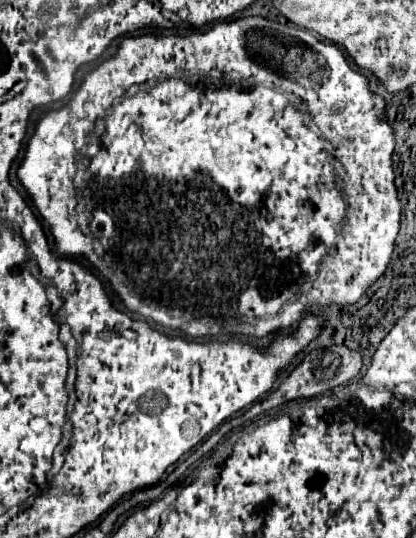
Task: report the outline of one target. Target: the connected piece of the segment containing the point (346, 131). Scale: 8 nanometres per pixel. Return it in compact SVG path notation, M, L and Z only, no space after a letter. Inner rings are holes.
M248 16L248 18L238 18L238 20L232 20L232 22L222 22L222 24L216 24L216 26L214 26L214 28L210 28L210 30L208 30L208 32L192 32L192 34L188 34L188 36L178 36L178 34L174 34L174 36L138 36L138 38L124 38L124 40L122 40L122 44L120 44L120 48L118 48L118 52L116 52L116 56L114 56L114 58L110 58L110 60L106 60L106 62L102 62L102 66L100 66L100 68L98 68L98 70L96 70L96 72L92 72L92 74L88 74L88 76L86 76L86 78L84 78L84 82L82 82L82 86L80 86L80 88L78 88L78 90L76 90L76 94L74 94L74 100L72 100L72 102L70 102L70 104L66 104L66 106L64 106L64 108L60 108L60 110L56 110L56 112L50 112L50 114L46 114L46 118L40 118L40 120L38 120L38 126L36 126L36 132L34 132L34 136L32 136L32 138L30 138L30 142L28 142L28 148L26 148L26 156L24 156L24 160L22 160L22 164L20 164L20 168L18 168L18 180L20 180L20 182L22 182L22 186L24 186L24 188L26 188L26 192L28 192L28 194L30 194L30 198L32 198L32 202L34 202L34 206L36 206L36 208L38 208L38 212L40 212L40 214L42 214L42 218L44 218L44 220L46 220L46 222L50 222L50 226L52 226L52 234L54 234L54 238L56 238L56 242L58 242L58 244L56 244L56 246L58 246L58 254L62 254L62 256L84 256L84 258L86 258L86 260L88 260L88 262L90 262L90 264L92 264L92 266L94 266L94 268L96 268L96 270L98 270L98 272L100 272L100 276L102 276L102 278L104 278L104 280L106 280L106 282L108 282L108 284L110 284L110 286L112 286L112 290L114 290L114 292L116 292L116 294L118 294L118 296L120 296L120 300L122 300L122 302L124 302L124 306L126 306L126 308L128 308L128 310L130 310L130 312L132 312L132 314L134 314L134 316L138 316L138 318L144 318L144 320L148 320L148 322L154 322L154 324L158 324L158 326L162 326L162 328L168 328L168 330L180 330L180 332L184 332L184 334L186 334L186 336L190 336L190 338L196 338L196 340L208 340L208 338L224 338L224 336L230 336L230 334L236 334L236 336L240 336L240 334L244 334L244 336L256 336L256 338L260 338L260 336L266 336L266 334L270 334L270 332L272 332L272 330L278 330L278 328L288 328L288 326L292 326L292 324L294 324L294 322L298 322L298 320L300 320L300 318L302 318L302 314L304 314L304 312L306 312L306 310L308 310L308 308L310 308L310 306L314 306L314 304L318 304L318 308L322 308L322 306L326 306L326 304L330 304L330 302L336 302L336 304L352 304L352 302L356 302L356 300L358 300L358 298L360 298L360 296L362 296L362 294L364 294L364 292L366 292L366 290L368 290L368 284L372 284L372 282L376 282L376 280L378 280L378 278L380 278L380 276L382 276L382 274L384 274L384 270L386 270L386 266L388 266L388 262L390 262L390 256L392 256L392 250L394 250L394 240L396 240L396 236L398 236L398 230L400 230L400 202L398 202L398 196L396 196L396 186L394 186L394 172L392 172L392 160L390 160L390 158L392 158L392 152L394 152L394 136L392 136L392 128L390 128L390 126L388 126L388 124L386 124L386 122L384 122L384 118L382 118L382 116L384 116L384 100L382 100L382 98L380 98L380 96L376 96L376 94L372 94L372 90L370 90L370 86L368 86L368 80L366 80L366 78L364 78L364 76L362 76L362 72L360 72L360 70L356 70L356 68L352 68L352 66L348 66L348 62L346 62L346 58L344 58L344 54L342 54L342 52L340 52L340 50L338 50L338 48L336 48L336 46L334 46L334 44L330 44L330 42L322 42L322 40L320 40L320 38L316 38L316 34L312 34L312 32L308 32L308 30L304 30L304 28L300 28L300 26L294 26L294 24L278 24L278 22L272 22L272 20L266 20L266 18L260 18L260 16ZM132 86L138 86L138 94L134 94L134 96L130 96L130 98L124 98L124 100L122 100L122 102L120 102L120 104L118 104L118 102L119 102L119 99L120 99L120 98L121 98L121 97L122 97L122 96L126 96L126 92L128 92L128 90L130 90L130 88L132 88ZM295 102L302 102L302 104L304 104L304 106L306 106L306 110L308 110L308 112L307 112L307 111L306 111L306 115L307 115L307 117L308 117L308 120L306 120L306 122L305 122L305 125L306 125L306 126L304 126L304 118L302 118L302 112L300 112L300 110L298 110L298 108L296 108L296 106L290 106L290 105L294 105L294 104L295 104ZM106 112L110 112L110 116L108 116L108 118L106 118L106 122L104 122L104 124L100 124L100 126L98 126L98 128L96 128L96 132L98 132L98 136L97 136L97 135L96 135L96 133L95 133L95 124L98 124L98 120L102 120L102 116L106 116ZM326 140L328 140L328 142L330 142L330 144L332 144L332 154L334 154L334 156L336 156L336 158L338 158L338 160L340 160L340 164L342 164L342 170L338 170L338 178L340 178L340 188L338 188L338 180L336 180L336 176L334 176L334 166L332 166L332 156L330 156L330 152L328 152L328 150L326 150ZM85 151L86 151L86 176L88 176L88 178L90 178L90 180L94 180L94 184L96 184L96 186L94 186L94 188L90 188L90 190L86 190L86 188L78 188L78 186L74 186L74 172L76 172L76 168L78 168L78 155L82 155L82 158L85 158L85 157L84 157L84 155L83 155L83 154L84 154L84 152L85 152ZM82 200L84 200L84 208L82 208L82 214L80 214L80 216L84 216L84 218L86 218L86 220L88 220L88 230L84 230L84 232L88 232L88 234L84 234L84 232L82 232L82 230L80 230L80 222L78 222L78 212L76 212L76 210L78 210L78 204L82 204Z

